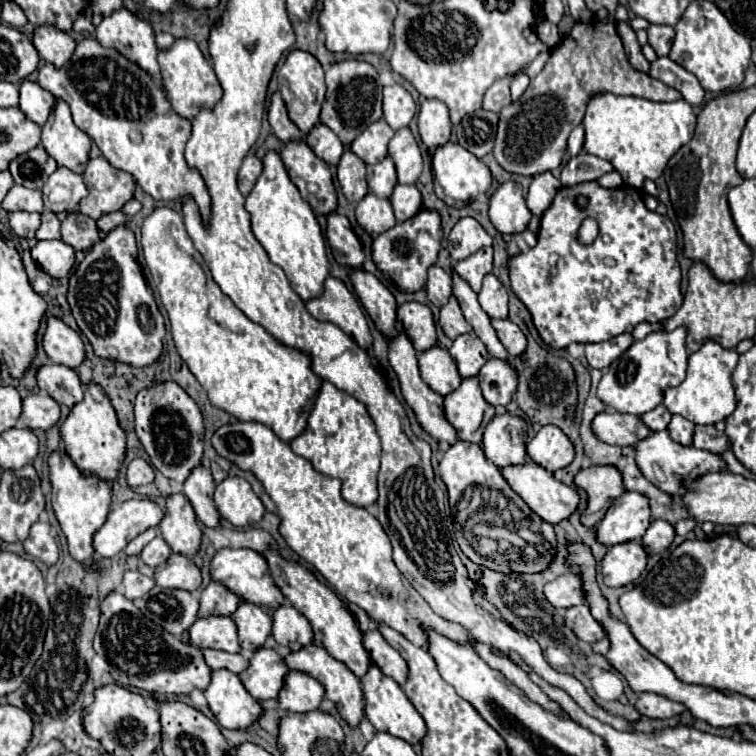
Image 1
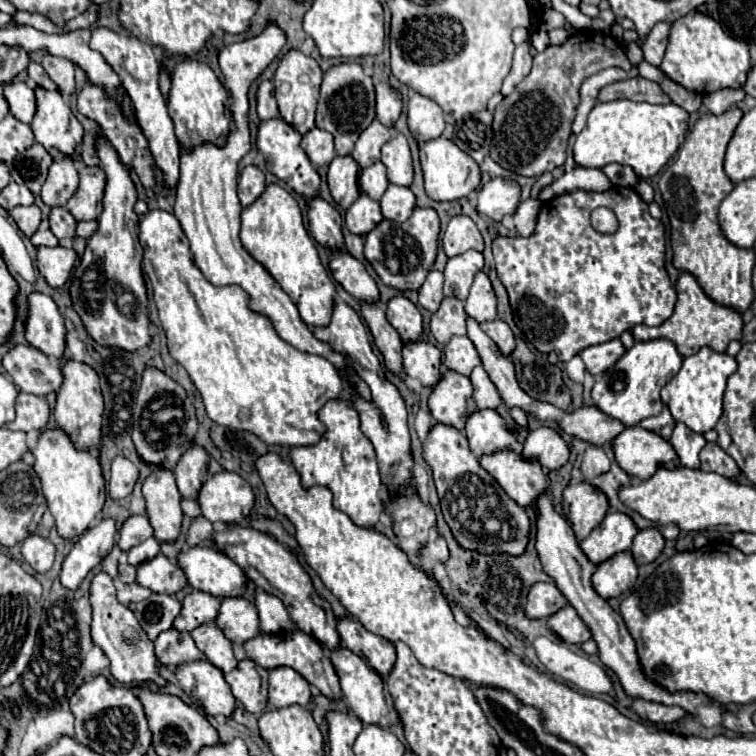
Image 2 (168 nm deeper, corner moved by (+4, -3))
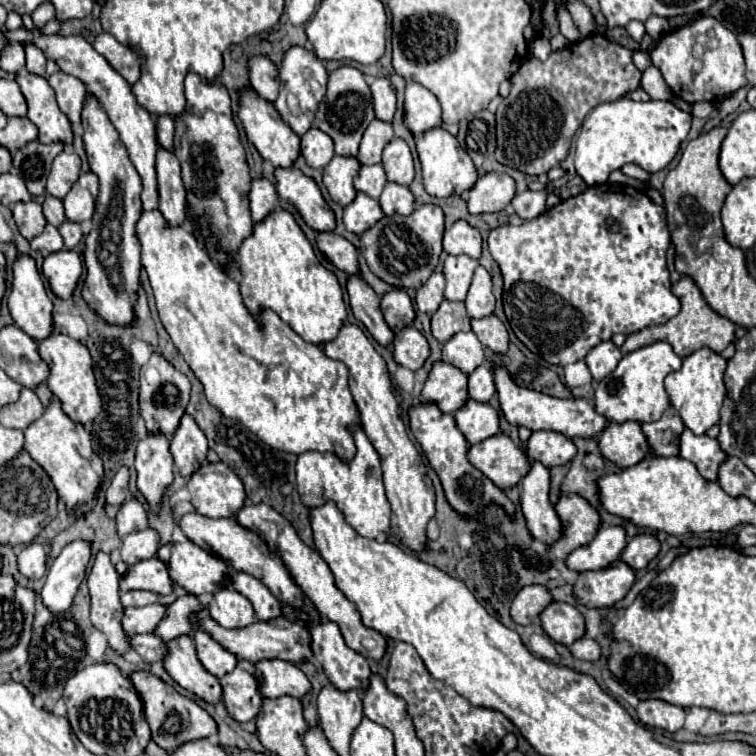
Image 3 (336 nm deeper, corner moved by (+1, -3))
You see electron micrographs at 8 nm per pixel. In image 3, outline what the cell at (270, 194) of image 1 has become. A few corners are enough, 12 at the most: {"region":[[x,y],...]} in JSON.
{"region":[[288,209],[238,249],[242,297],[314,345],[346,323],[336,275]]}

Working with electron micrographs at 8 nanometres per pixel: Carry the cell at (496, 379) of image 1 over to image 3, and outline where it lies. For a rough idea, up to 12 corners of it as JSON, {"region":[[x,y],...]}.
{"region":[[482,363],[468,375],[468,395],[488,403],[496,393],[492,371]]}

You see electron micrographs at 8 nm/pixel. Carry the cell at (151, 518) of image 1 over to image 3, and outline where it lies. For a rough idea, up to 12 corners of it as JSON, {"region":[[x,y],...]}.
{"region":[[76,539],[54,559],[40,593],[50,611],[72,605],[90,541]]}

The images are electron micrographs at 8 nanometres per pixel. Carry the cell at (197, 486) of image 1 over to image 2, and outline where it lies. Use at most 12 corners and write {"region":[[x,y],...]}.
{"region":[[193,443],[175,467],[179,493],[197,499],[211,477],[207,451]]}

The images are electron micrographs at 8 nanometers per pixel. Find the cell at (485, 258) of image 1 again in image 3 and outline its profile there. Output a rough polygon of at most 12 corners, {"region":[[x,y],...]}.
{"region":[[472,257],[444,261],[448,301],[464,301],[472,273],[480,263]]}

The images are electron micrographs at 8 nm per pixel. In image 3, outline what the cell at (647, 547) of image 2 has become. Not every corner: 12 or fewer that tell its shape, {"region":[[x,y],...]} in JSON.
{"region":[[642,533],[628,541],[620,559],[634,571],[658,553],[656,535]]}

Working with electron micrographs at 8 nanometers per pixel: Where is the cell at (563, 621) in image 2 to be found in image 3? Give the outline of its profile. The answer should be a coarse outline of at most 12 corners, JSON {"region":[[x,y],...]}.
{"region":[[554,601],[542,611],[550,639],[572,645],[586,633],[582,613]]}

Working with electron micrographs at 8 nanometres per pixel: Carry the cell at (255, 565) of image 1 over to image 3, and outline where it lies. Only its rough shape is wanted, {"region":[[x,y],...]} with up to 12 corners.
{"region":[[162,545],[158,559],[192,595],[228,581],[222,557],[192,545]]}

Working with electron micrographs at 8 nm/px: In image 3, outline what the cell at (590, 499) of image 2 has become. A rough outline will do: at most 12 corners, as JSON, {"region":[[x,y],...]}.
{"region":[[576,493],[562,495],[556,513],[564,533],[546,549],[550,565],[588,545],[598,511]]}

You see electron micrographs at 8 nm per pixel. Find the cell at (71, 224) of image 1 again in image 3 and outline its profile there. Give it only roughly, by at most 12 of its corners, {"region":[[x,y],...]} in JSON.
{"region":[[56,197],[42,203],[44,217],[54,227],[66,221],[64,205]]}

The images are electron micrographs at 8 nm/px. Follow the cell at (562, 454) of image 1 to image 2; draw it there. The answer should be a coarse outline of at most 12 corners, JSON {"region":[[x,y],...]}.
{"region":[[543,425],[527,435],[523,455],[547,471],[567,463],[569,447]]}

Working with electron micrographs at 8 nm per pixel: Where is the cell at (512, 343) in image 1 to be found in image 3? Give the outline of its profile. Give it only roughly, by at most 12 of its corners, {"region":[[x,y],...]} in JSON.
{"region":[[496,315],[472,319],[472,331],[494,353],[508,351],[510,337]]}

